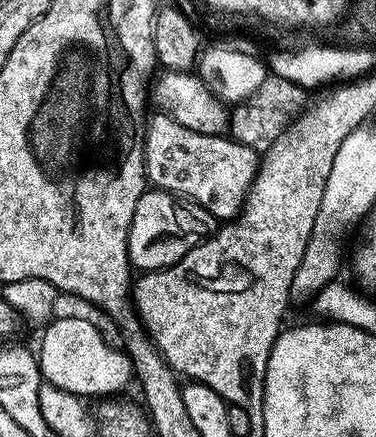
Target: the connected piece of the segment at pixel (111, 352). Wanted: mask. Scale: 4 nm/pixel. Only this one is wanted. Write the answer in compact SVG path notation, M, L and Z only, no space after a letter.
M72 315L60 318L57 316L43 331L36 356L41 378L49 386L86 399L104 399L121 394L121 390L128 383L131 384L134 377L131 359L123 350L118 351L107 345L101 331L90 320Z

